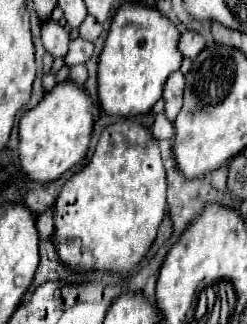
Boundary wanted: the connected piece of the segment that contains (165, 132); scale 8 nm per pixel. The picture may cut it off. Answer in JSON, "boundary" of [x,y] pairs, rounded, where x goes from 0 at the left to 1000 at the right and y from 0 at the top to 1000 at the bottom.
{"boundary":[[[648,346],[648,352],[632,358],[623,389],[615,389],[615,414],[623,414],[640,432],[656,432],[656,426],[688,432],[688,426],[704,426],[704,383],[664,358],[664,346]]]}

